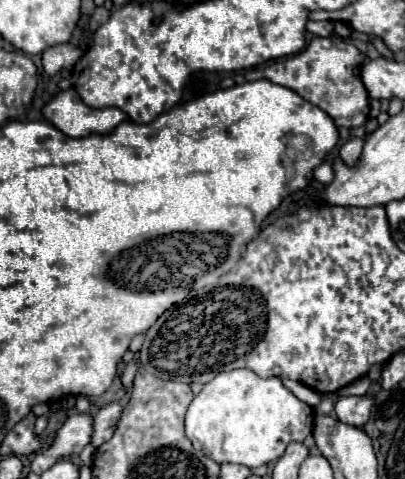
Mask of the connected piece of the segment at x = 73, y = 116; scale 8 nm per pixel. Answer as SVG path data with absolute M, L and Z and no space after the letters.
M68 88L54 96L42 108L42 116L70 138L90 136L94 132L112 132L114 124L120 124L128 118L118 108L88 108L74 88Z

